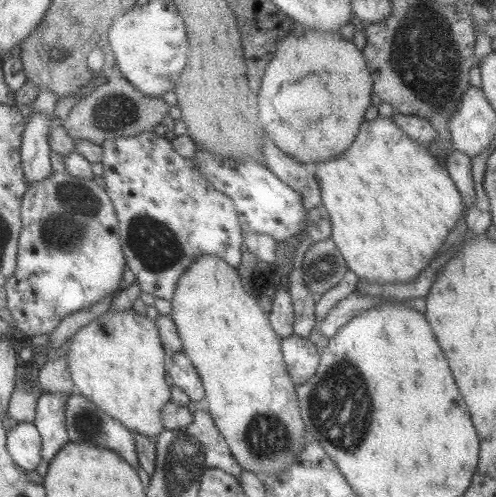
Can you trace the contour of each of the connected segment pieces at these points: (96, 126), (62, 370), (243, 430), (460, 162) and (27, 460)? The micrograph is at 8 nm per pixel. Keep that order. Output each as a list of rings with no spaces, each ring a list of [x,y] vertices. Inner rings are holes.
[[[114,66],[109,73],[97,81],[97,87],[86,97],[81,96],[61,122],[67,135],[74,141],[89,140],[101,144],[104,140],[117,137],[134,137],[145,131],[152,131],[168,114],[169,106],[161,97],[147,96],[130,85],[119,69]]]
[[[64,356],[45,362],[37,372],[37,381],[43,393],[65,392],[72,394],[75,391]]]
[[[200,255],[198,258],[195,258],[193,263],[189,264],[189,267],[185,268],[184,273],[179,276],[170,301],[172,306],[170,317],[173,324],[176,326],[178,337],[181,339],[182,353],[190,359],[191,365],[193,365],[193,368],[197,371],[204,388],[203,405],[207,408],[209,415],[211,415],[211,419],[213,419],[217,431],[219,431],[219,434],[225,439],[227,448],[231,456],[233,456],[233,459],[237,461],[237,464],[242,469],[255,473],[259,480],[262,480],[262,478],[269,473],[273,474],[287,469],[289,463],[297,457],[297,451],[303,447],[306,428],[300,416],[297,394],[295,394],[295,384],[293,384],[282,360],[280,350],[281,339],[277,338],[276,334],[273,332],[268,321],[268,313],[263,312],[263,310],[259,308],[257,299],[248,295],[244,290],[240,282],[238,268],[229,266],[221,258],[218,258],[218,256]]]
[[[453,148],[447,157],[446,170],[468,209],[475,201],[470,158]]]
[[[19,422],[6,432],[6,448],[13,464],[28,472],[41,462],[41,442],[33,423]]]

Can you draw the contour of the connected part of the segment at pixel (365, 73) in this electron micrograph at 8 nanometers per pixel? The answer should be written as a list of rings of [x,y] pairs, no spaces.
[[[294,27],[281,39],[281,42],[277,43],[277,49],[273,53],[271,60],[267,62],[261,84],[259,86],[259,92],[257,94],[257,118],[259,123],[263,124],[262,128],[269,134],[269,138],[273,140],[273,144],[285,152],[287,156],[295,159],[300,163],[318,163],[319,161],[325,161],[333,157],[341,155],[341,152],[345,152],[347,147],[353,142],[355,135],[357,134],[359,125],[364,121],[363,114],[367,106],[369,106],[369,98],[371,98],[372,92],[372,78],[369,69],[367,69],[367,63],[363,58],[362,51],[358,50],[351,41],[347,41],[341,37],[339,32],[327,32],[327,31],[316,31],[315,29],[305,29],[305,27]]]

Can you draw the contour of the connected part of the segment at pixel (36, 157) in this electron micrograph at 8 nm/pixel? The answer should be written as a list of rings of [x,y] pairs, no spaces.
[[[30,113],[28,121],[24,123],[21,133],[21,149],[19,151],[21,171],[25,177],[25,185],[33,181],[43,181],[52,173],[50,165],[50,150],[47,136],[53,116],[44,113]]]

